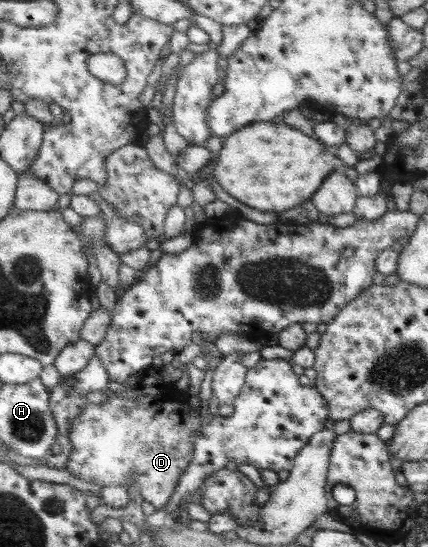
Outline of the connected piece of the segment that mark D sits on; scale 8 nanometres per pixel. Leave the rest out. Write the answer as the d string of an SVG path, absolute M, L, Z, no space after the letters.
M162 364L160 368L152 365L136 374L136 385L131 388L135 387L135 389L140 390L142 397L140 397L139 401L121 399L115 395L112 397L108 395L104 402L88 401L88 406L83 410L83 414L81 414L81 416L76 416L76 419L74 419L74 421L72 421L72 425L70 425L70 441L72 441L73 447L71 452L71 460L69 460L66 466L66 470L74 474L76 478L87 482L99 483L101 488L112 485L124 485L126 488L128 488L130 474L135 472L133 481L136 481L141 496L144 498L144 500L152 504L156 510L166 508L167 504L171 501L172 495L175 493L181 476L188 472L188 465L194 458L196 434L201 432L200 428L202 429L202 426L204 427L205 424L204 419L200 418L200 415L196 416L192 409L188 407L188 401L186 401L186 391L178 391L172 387L172 383L166 383L164 380L162 380L162 371L164 370L165 365L168 364Z

